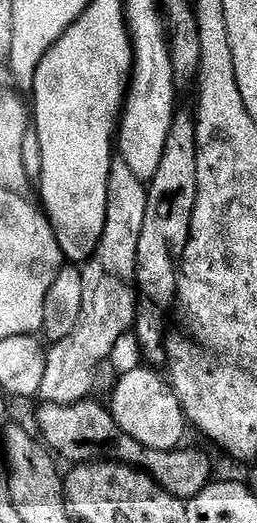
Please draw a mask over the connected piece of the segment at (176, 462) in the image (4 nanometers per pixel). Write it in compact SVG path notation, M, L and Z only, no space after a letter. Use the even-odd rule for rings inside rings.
M83 400L67 406L55 402L39 405L37 433L41 441L63 463L118 462L122 466L132 466L144 474L149 474L152 481L160 484L160 488L183 500L194 498L210 485L210 462L200 451L179 448L160 452L156 448L144 448L138 440L132 440L132 436L128 436L128 432L124 432L120 424L116 424L116 420L103 403L101 406L94 401Z

